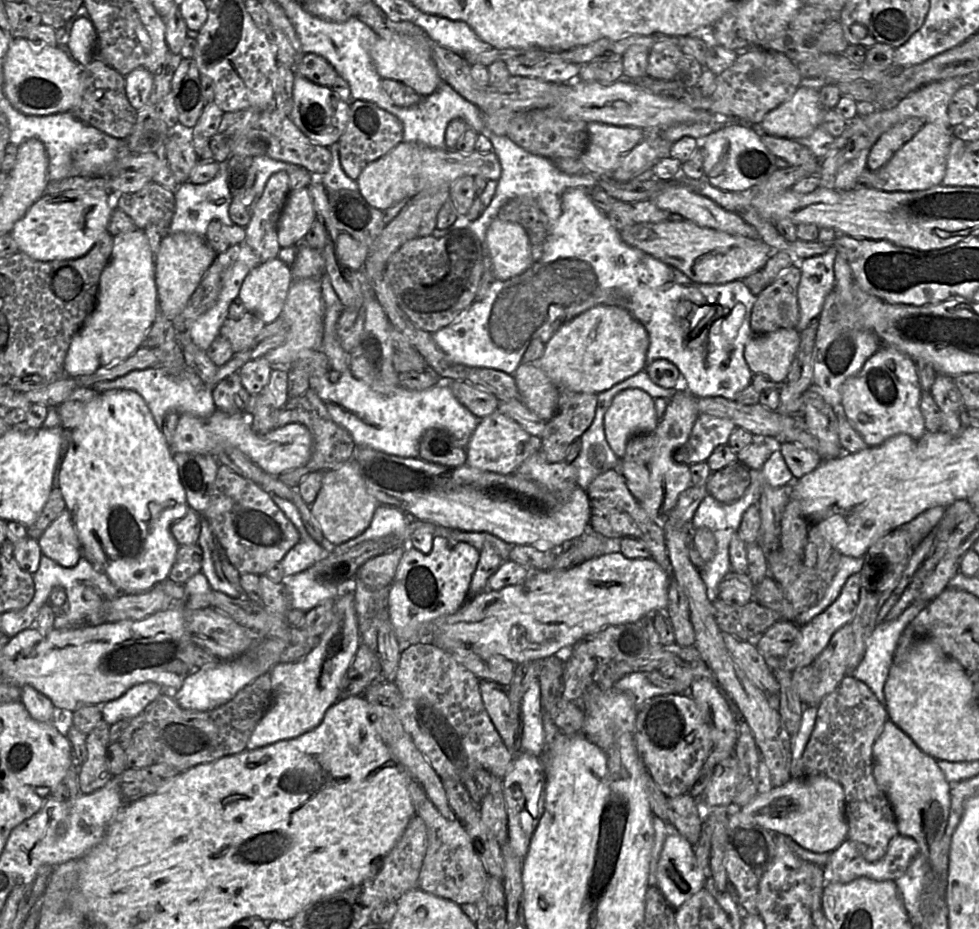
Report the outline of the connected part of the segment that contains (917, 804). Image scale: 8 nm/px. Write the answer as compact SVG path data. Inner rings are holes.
M888 720L884 724L883 731L875 741L872 748L872 772L878 787L883 791L883 793L885 794L885 796L887 797L888 801L892 806L892 809L896 818L896 822L897 822L898 835L913 838L919 846L919 853L921 853L921 855L925 857L925 859L929 864L929 884L926 888L926 898L929 902L929 906L936 905L937 901L940 898L944 899L946 902L946 888L948 883L948 867L949 867L949 849L946 849L946 845L945 845L945 832L948 825L948 818L949 818L949 811L950 811L950 786L951 785L947 782L944 774L939 768L937 764L937 760L925 754L923 751L921 751L919 747L913 742L913 740L905 732L903 732L893 722Z

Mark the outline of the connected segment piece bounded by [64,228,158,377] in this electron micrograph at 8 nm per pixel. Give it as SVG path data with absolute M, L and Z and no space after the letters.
M143 230L113 237L110 260L101 273L94 310L73 337L64 362L66 376L83 376L111 367L134 354L158 314L154 254Z

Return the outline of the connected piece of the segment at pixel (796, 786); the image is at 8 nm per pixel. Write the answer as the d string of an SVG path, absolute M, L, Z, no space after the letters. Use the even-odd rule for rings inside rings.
M815 775L815 776L808 776L808 777L794 777L783 786L772 788L770 791L764 794L758 794L757 797L751 801L749 804L742 806L742 807L732 807L732 809L739 808L741 812L746 815L752 817L752 819L759 824L760 826L771 830L775 833L783 834L789 838L791 838L795 843L797 843L802 848L815 852L815 853L831 853L833 852L839 845L841 845L845 840L847 840L848 834L848 824L845 817L845 794L843 787L836 781L832 780L823 775Z

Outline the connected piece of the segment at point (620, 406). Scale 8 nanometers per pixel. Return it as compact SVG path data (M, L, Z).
M627 389L615 396L605 414L605 437L621 459L628 441L636 435L653 433L657 423L654 399L641 389Z

